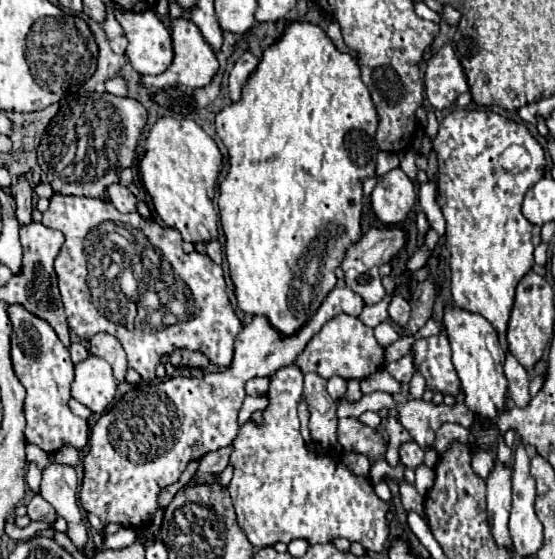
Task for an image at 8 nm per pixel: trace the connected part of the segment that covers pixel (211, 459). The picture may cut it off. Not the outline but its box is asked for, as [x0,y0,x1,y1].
[184,447,232,487]

